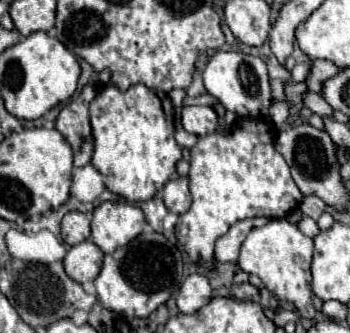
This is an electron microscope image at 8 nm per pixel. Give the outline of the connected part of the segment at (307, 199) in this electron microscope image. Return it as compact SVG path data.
M304 196L300 202L302 214L324 214L326 204L318 196Z

